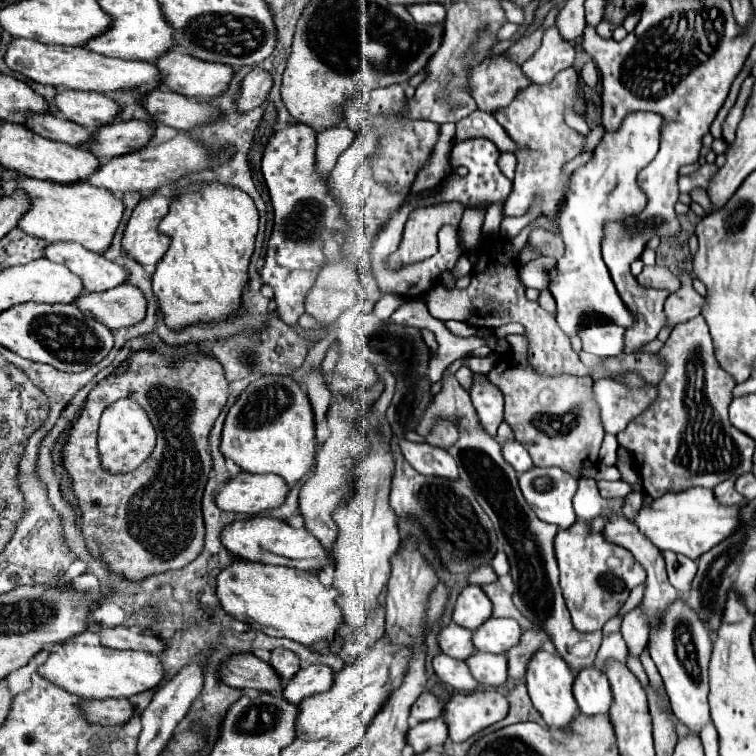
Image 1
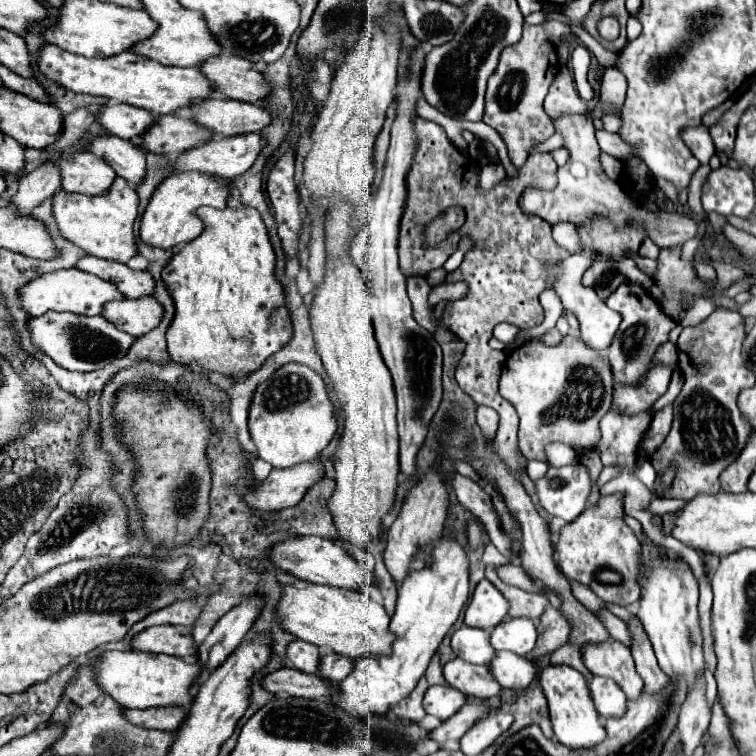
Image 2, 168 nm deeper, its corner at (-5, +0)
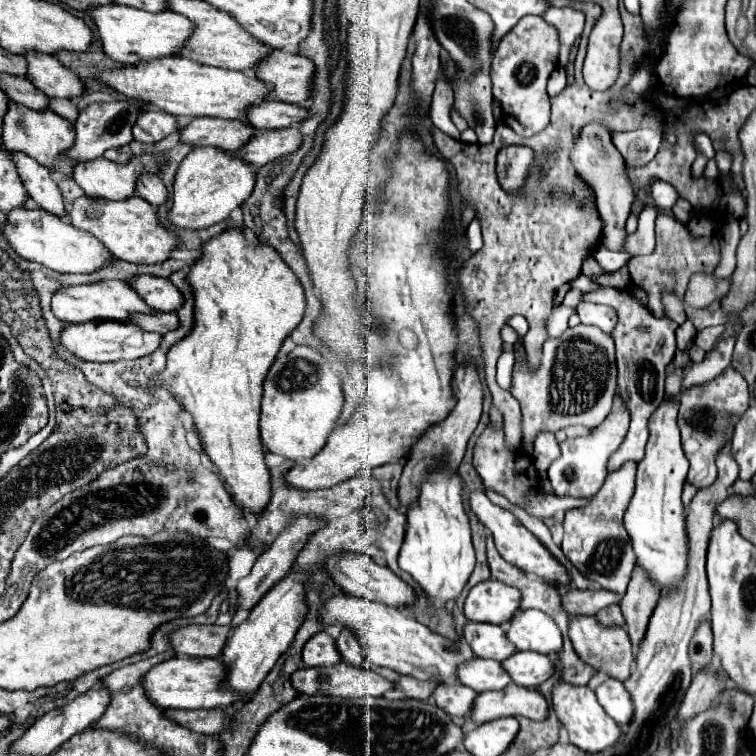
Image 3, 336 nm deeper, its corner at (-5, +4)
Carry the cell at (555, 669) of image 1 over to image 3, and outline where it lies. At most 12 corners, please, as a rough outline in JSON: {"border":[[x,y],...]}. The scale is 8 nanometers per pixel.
{"border":[[554,686],[554,710],[580,750],[622,738],[588,686]]}

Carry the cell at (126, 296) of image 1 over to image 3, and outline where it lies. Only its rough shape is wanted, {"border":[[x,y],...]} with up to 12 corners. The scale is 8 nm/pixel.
{"border":[[158,312],[148,318],[132,318],[148,332],[162,336],[180,324],[176,312]]}

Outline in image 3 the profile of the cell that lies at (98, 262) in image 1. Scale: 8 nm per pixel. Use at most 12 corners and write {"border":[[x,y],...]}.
{"border":[[140,276],[132,288],[156,312],[178,312],[182,292],[166,278]]}

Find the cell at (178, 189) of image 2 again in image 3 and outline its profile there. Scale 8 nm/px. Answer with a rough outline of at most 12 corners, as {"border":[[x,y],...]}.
{"border":[[212,146],[178,168],[168,218],[208,228],[252,194],[256,172]]}

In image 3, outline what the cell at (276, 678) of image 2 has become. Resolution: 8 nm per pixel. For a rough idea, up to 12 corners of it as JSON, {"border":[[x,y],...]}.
{"border":[[346,662],[300,668],[292,686],[302,694],[382,696],[384,676]]}

